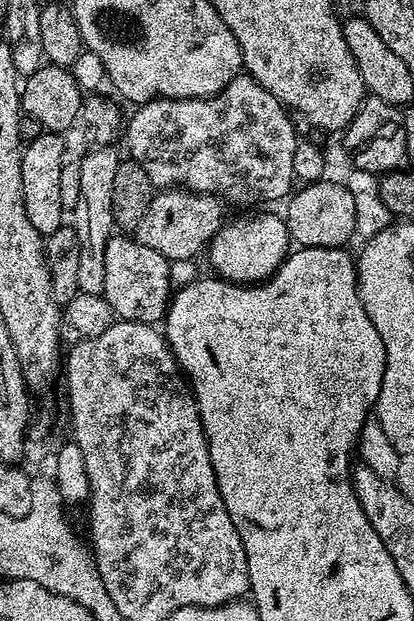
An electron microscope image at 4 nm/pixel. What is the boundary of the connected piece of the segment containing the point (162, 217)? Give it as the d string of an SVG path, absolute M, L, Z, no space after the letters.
M165 188L154 193L143 220L139 220L135 237L139 244L155 248L159 256L168 258L170 263L185 262L204 251L223 225L221 218L222 199L216 194L197 194L184 188Z

